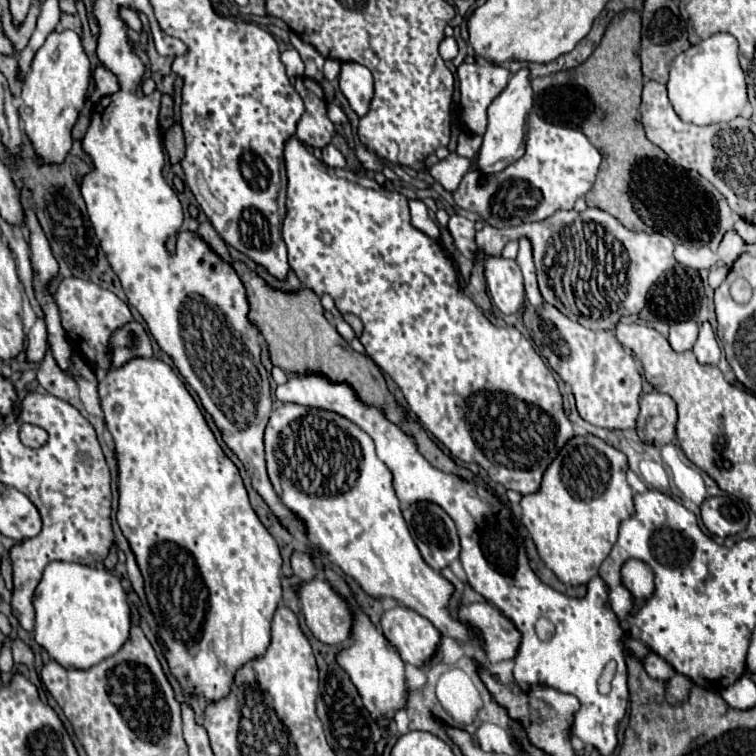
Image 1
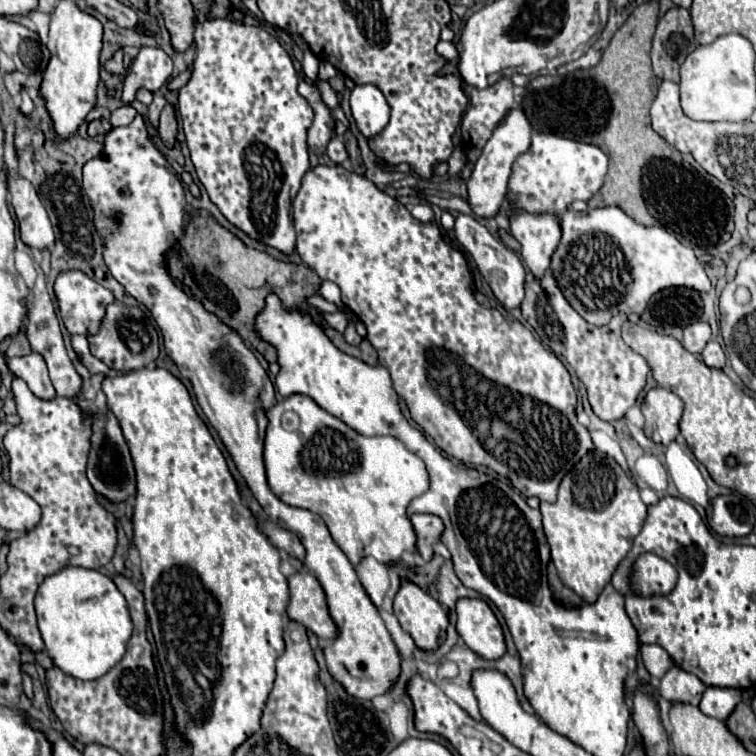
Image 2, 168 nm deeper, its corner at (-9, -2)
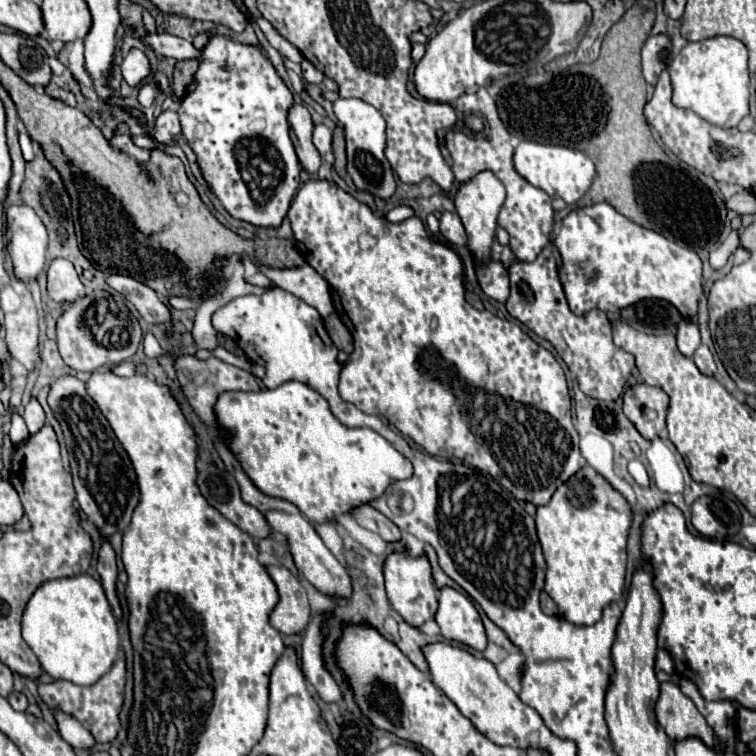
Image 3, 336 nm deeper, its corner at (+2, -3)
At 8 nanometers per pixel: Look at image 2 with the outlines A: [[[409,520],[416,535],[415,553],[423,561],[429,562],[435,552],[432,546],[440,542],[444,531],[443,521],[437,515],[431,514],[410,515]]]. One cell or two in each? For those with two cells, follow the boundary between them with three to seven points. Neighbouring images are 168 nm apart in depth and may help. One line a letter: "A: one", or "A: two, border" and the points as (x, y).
A: one

